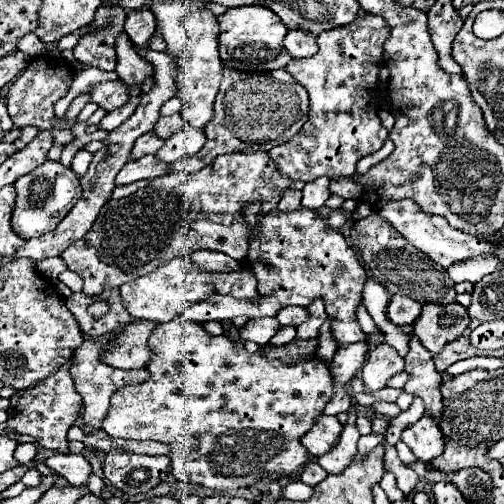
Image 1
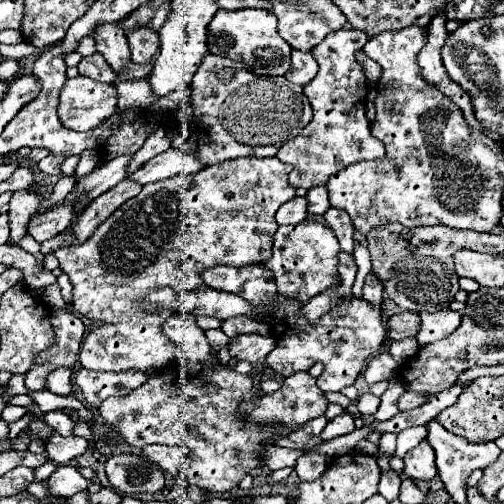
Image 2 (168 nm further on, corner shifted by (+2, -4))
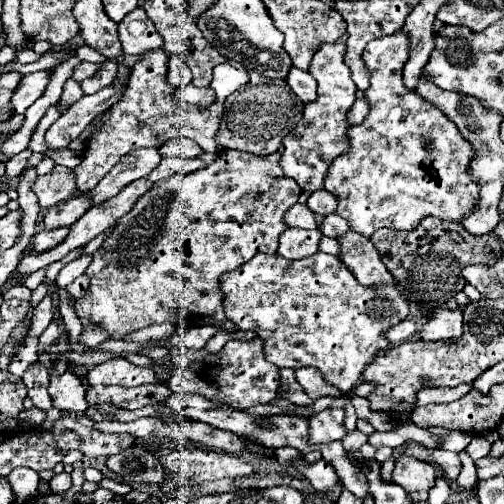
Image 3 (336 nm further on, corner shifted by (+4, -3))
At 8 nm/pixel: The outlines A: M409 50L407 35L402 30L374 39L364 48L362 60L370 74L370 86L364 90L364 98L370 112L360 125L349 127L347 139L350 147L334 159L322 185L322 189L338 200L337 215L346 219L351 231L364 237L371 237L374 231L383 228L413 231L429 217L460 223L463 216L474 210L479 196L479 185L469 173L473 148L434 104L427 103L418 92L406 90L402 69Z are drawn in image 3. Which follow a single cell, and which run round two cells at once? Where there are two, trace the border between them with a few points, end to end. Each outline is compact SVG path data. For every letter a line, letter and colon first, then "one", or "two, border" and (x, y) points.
A: one

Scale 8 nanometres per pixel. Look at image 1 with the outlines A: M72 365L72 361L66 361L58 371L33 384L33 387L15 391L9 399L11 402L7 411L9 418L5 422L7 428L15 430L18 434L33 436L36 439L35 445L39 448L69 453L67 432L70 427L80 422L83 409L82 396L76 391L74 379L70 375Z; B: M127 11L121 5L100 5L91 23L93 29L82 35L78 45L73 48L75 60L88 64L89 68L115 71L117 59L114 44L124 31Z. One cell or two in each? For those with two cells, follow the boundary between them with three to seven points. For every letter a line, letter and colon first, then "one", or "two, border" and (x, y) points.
A: one
B: one

